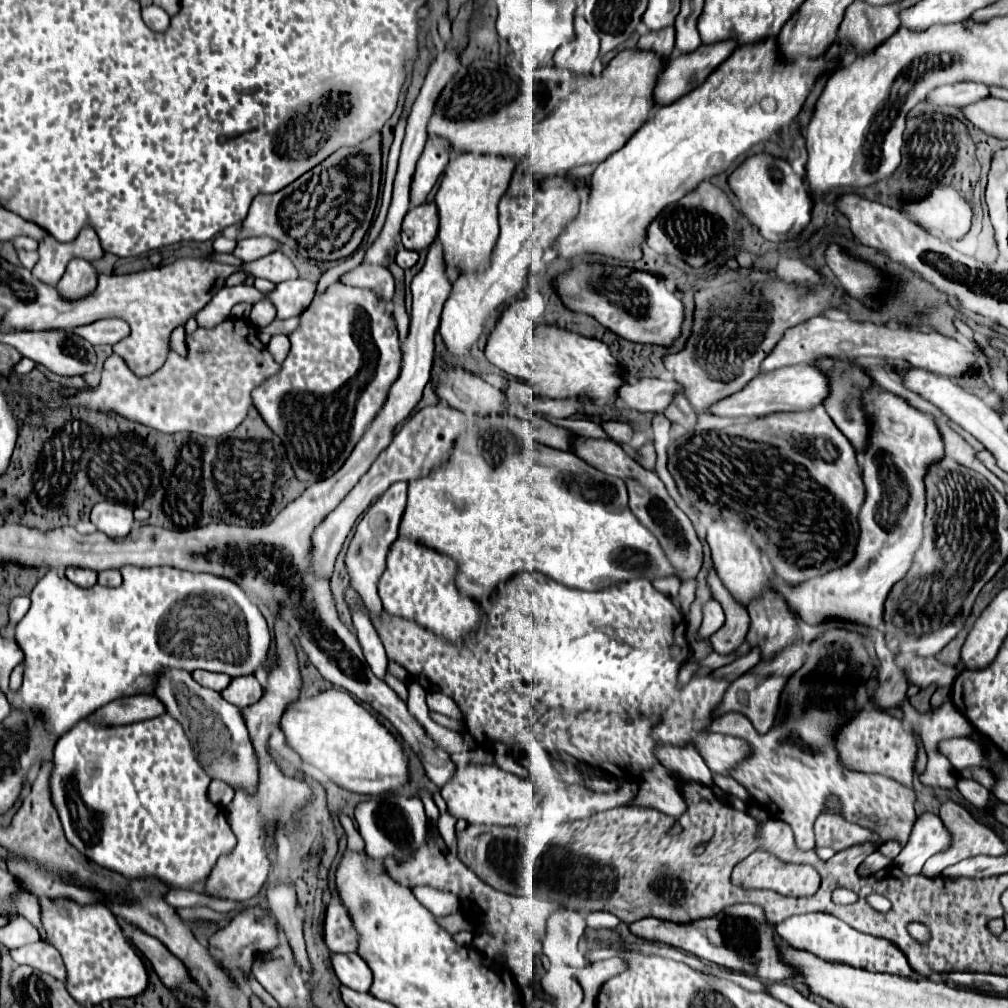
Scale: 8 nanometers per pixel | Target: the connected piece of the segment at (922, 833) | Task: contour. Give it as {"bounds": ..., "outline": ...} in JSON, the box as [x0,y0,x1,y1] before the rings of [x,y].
{"bounds":[897,814,951,874],"outline":[[[923,814],[917,818],[913,832],[909,836],[907,846],[897,856],[897,866],[903,870],[903,874],[919,874],[925,860],[933,856],[935,852],[943,850],[951,842],[951,836],[939,816],[935,814]]]}

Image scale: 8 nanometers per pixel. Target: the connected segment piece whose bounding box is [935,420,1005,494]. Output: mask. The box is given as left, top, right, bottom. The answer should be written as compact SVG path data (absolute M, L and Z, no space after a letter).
M935 420L935 422L937 422L937 428L941 430L941 438L943 438L943 444L945 444L945 454L947 454L949 458L953 458L955 462L959 462L959 464L963 464L963 466L967 466L967 468L971 468L971 470L977 470L977 472L985 474L985 476L989 478L989 482L993 482L993 486L995 486L999 492L1005 494L1005 484L1003 484L993 472L989 472L989 470L981 464L981 460L975 458L977 450L975 450L969 442L965 442L957 432L953 432L953 430L947 426L947 422L943 422L943 420Z

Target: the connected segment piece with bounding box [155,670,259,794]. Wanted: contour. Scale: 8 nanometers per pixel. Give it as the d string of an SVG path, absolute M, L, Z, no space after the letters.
M165 670L159 678L155 696L163 702L165 712L183 726L199 764L211 780L223 780L233 790L241 788L245 794L255 794L259 784L259 766L245 720L237 706L229 704L219 692L195 684L191 674L185 670Z

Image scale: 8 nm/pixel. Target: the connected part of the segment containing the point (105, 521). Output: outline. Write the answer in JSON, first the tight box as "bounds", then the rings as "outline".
{"bounds":[91,502,133,538],"outline":[[[99,502],[91,510],[91,522],[97,526],[99,532],[115,538],[123,538],[131,532],[133,526],[133,510],[123,504],[113,502]]]}

